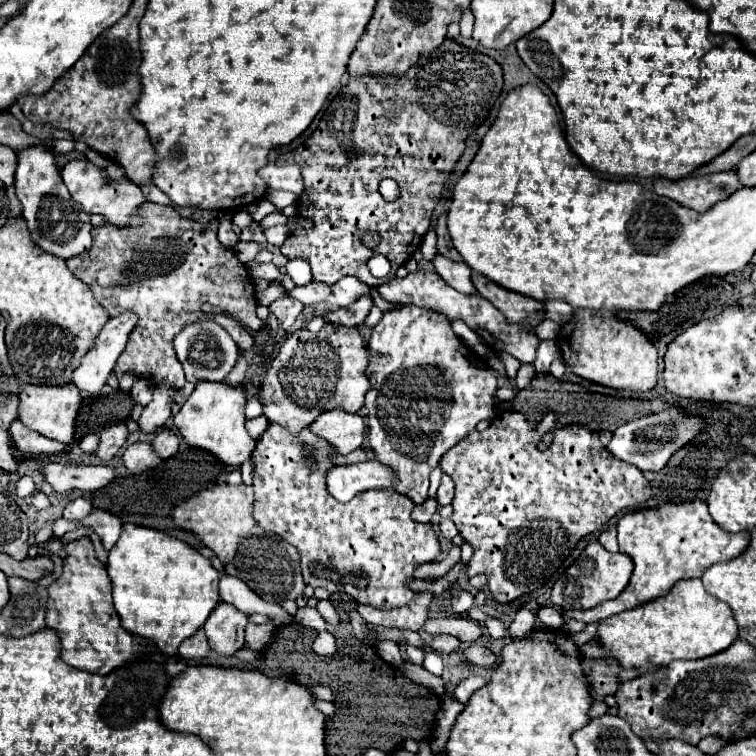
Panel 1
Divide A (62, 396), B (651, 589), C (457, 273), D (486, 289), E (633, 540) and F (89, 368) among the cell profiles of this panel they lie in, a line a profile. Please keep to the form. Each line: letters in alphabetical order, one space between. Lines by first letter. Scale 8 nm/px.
A
B E
C
D
F

